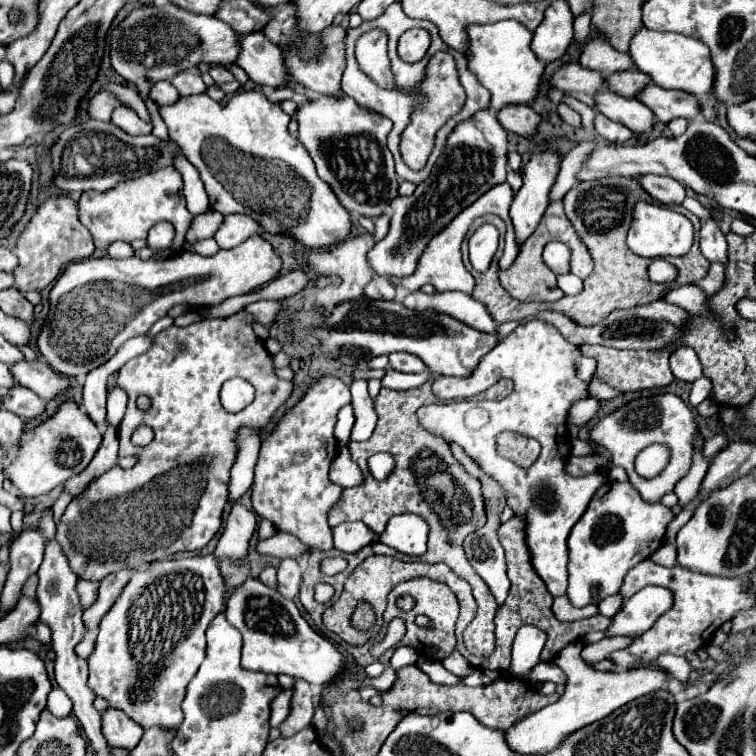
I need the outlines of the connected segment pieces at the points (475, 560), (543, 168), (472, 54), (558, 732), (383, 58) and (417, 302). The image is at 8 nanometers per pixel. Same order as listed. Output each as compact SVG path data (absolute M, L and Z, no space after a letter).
M484 476L480 482L486 484L484 490L484 498L486 498L486 506L490 506L490 520L486 522L486 526L482 526L480 530L476 530L474 534L468 534L464 540L464 550L466 556L470 560L470 564L474 566L474 570L480 574L480 578L488 584L488 588L492 590L492 594L496 596L498 604L504 604L508 590L510 590L510 580L506 576L506 558L504 558L504 548L496 536L498 526L500 526L500 512L504 510L504 492L500 492L500 484L496 484L496 480L492 480L490 476Z
M542 152L534 154L522 170L524 186L514 196L510 206L510 218L516 230L518 248L536 230L548 206L548 192L556 180L558 164L560 164L558 152Z
M500 20L486 26L472 26L468 28L468 36L468 68L478 76L480 84L490 90L492 112L500 112L510 104L532 104L538 98L546 64L530 50L532 32L528 28L516 20Z
M572 642L566 648L558 652L554 662L564 670L566 678L566 692L562 692L560 700L554 704L548 704L546 708L526 716L520 720L516 726L506 730L506 740L514 752L520 754L544 754L560 746L560 742L576 732L582 726L588 726L596 720L602 720L614 712L620 706L636 700L636 686L646 684L646 680L652 680L652 670L658 670L654 666L644 666L644 668L632 668L632 670L612 670L612 672L600 672L586 664L580 658L582 642Z
M381 29L366 32L356 42L356 58L360 68L374 78L380 86L392 88L392 72L390 72L390 58L388 58L388 36Z
M412 292L404 298L404 306L416 308L416 310L432 308L436 312L446 312L446 314L458 318L460 322L464 322L476 330L482 330L482 332L496 334L496 330L498 330L498 324L492 320L486 306L464 292L440 292L440 294Z

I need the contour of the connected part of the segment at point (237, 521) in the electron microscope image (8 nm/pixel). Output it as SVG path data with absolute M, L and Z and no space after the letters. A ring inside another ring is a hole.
M234 504L226 520L226 528L214 550L216 562L220 564L220 574L226 584L224 608L228 596L236 592L236 588L240 588L240 584L244 584L244 580L248 580L250 576L250 564L246 556L248 556L248 544L254 534L254 528L256 528L256 514L240 504Z

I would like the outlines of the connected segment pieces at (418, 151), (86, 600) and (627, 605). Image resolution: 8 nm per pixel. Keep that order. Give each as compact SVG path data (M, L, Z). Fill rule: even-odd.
M438 52L432 56L428 70L426 70L426 78L420 84L420 94L418 96L418 108L412 114L412 122L410 126L404 130L402 136L402 144L400 144L400 152L404 162L412 168L412 170L422 170L432 146L434 146L434 136L436 132L442 128L442 124L454 116L456 112L460 112L460 108L464 106L464 88L458 82L458 74L456 74L456 64L454 58L446 52ZM428 84L432 84L432 88L428 88ZM432 92L438 92L438 96L432 96Z
M78 578L76 582L76 592L80 596L80 606L82 610L84 608L90 608L90 604L96 602L96 588L98 588L98 582L88 582L84 578Z
M646 586L632 598L624 600L606 630L606 636L637 637L650 629L656 620L672 606L672 592L668 588Z

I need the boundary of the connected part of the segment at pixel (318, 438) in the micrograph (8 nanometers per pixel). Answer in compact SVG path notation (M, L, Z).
M334 376L320 378L264 440L256 464L252 486L254 512L274 522L282 532L294 534L312 550L326 552L334 548L328 512L340 502L344 488L330 482L328 468L338 454L338 440L334 438L336 414L348 402L350 388L344 382Z

